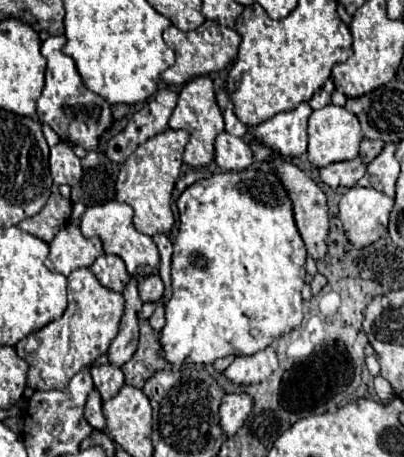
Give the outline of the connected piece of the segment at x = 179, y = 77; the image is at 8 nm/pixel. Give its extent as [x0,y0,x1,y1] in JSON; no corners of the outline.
[161,21,241,85]

